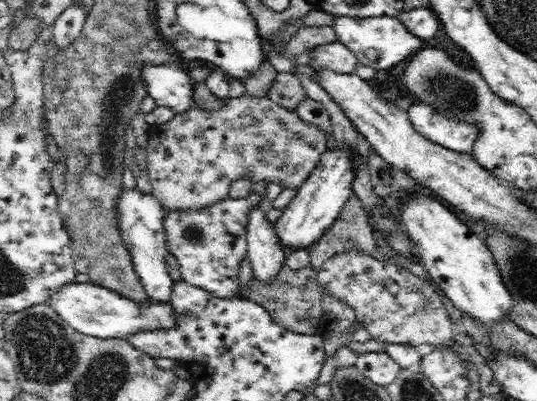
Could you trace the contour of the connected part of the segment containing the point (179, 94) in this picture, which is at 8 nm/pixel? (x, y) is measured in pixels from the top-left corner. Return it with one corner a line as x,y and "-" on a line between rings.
144,65
142,76
152,99
176,113
184,113
194,105
194,80
178,65

